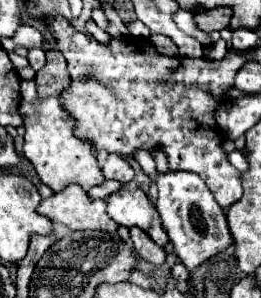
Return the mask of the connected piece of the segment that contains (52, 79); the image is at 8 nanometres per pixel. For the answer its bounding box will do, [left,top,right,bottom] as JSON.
[35,49,69,99]

